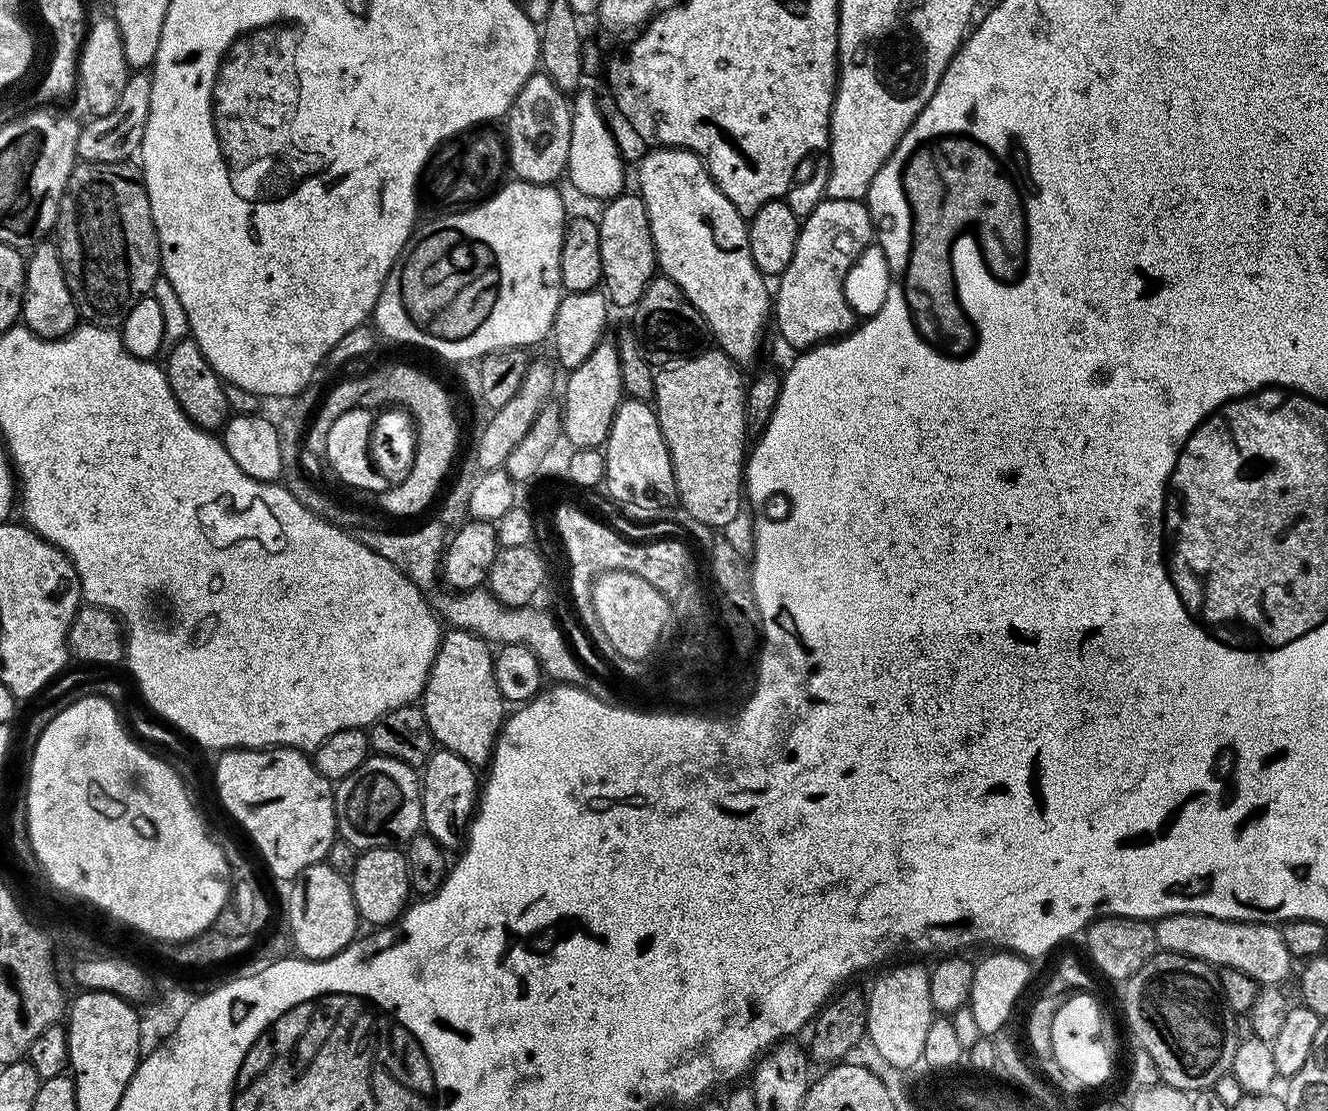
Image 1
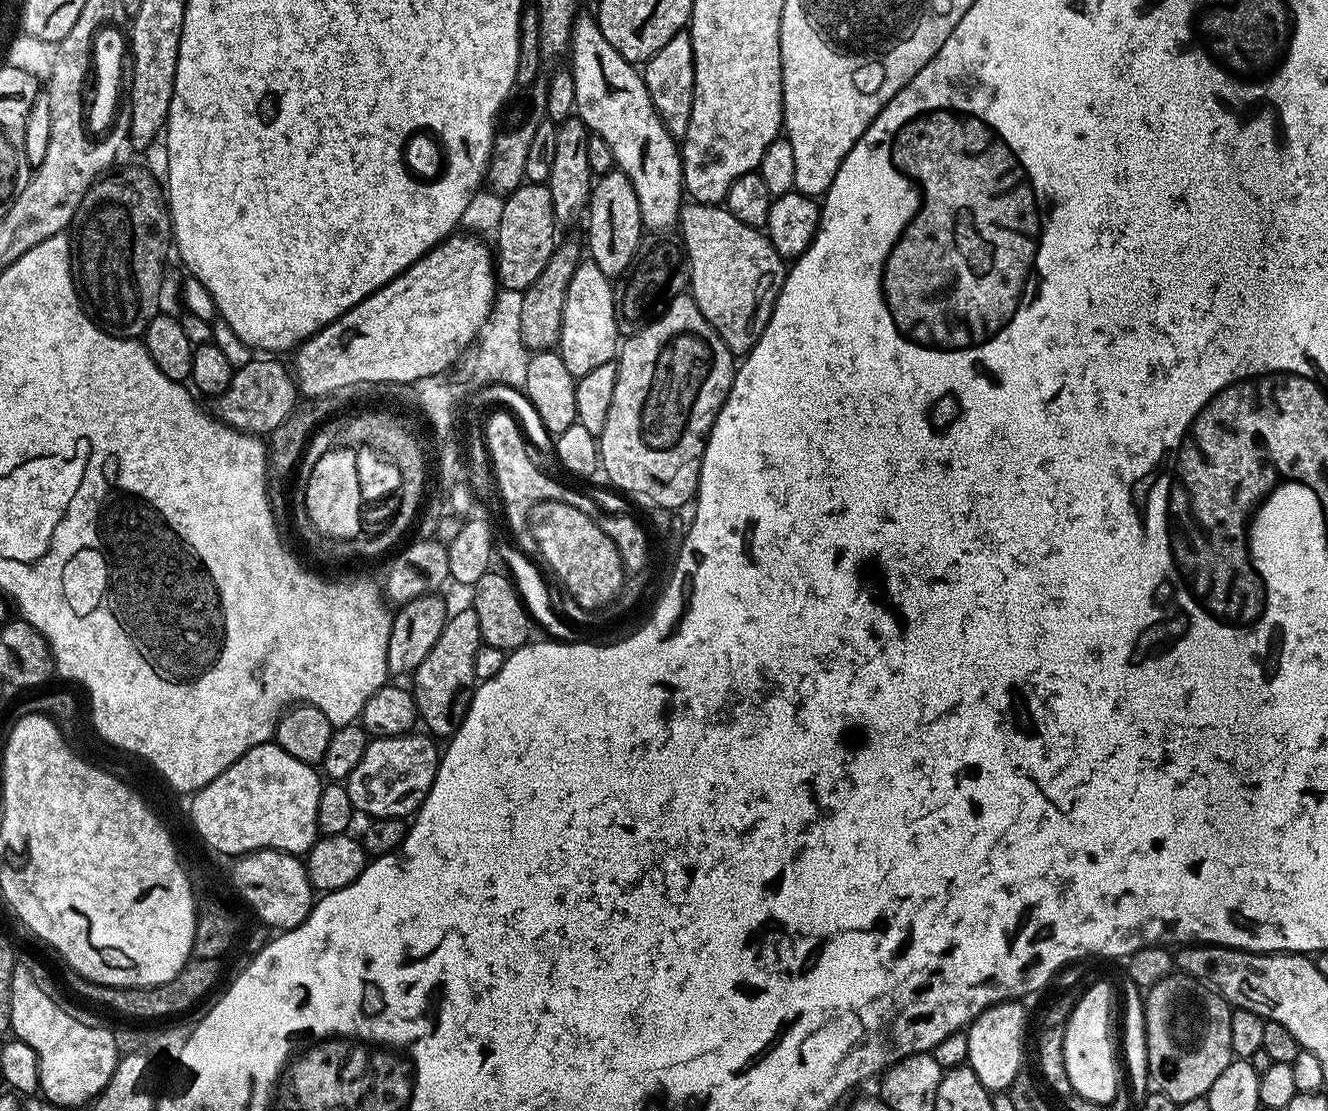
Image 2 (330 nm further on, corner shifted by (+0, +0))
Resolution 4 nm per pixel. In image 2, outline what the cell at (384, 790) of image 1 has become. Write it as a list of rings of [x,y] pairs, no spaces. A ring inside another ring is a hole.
[[[416,735],[369,739],[366,754],[362,754],[362,762],[354,766],[346,781],[350,802],[357,813],[364,815],[365,812],[368,818],[381,816],[408,818],[423,804],[432,788],[442,752],[439,747],[436,749],[437,741],[431,735]]]

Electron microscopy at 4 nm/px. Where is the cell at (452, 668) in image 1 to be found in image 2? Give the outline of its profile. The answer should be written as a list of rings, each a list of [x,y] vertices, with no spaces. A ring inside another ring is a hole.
[[[473,608],[462,610],[462,614],[449,616],[442,626],[442,634],[438,634],[438,642],[430,646],[430,654],[426,654],[416,671],[411,673],[410,691],[416,700],[419,719],[433,737],[451,738],[462,726],[472,694],[478,687],[474,658],[481,643],[478,614]]]

